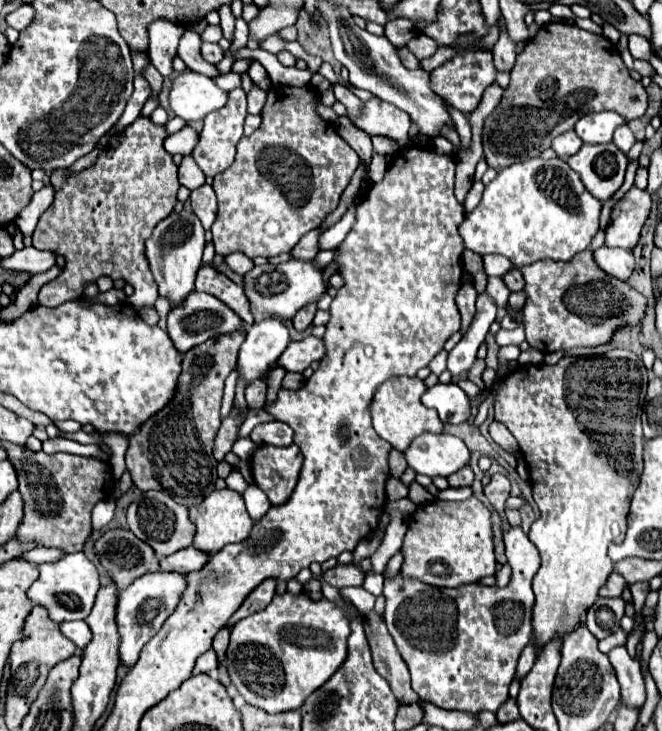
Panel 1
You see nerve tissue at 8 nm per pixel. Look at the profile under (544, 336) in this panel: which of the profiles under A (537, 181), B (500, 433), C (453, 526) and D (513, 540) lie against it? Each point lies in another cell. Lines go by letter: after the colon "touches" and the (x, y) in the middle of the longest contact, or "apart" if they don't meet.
A: touches (554, 260)
B: apart
C: apart
D: apart

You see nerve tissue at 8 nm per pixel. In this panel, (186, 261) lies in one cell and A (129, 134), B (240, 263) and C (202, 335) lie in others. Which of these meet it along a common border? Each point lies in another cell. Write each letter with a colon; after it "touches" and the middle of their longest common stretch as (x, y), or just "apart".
A: touches (146, 257)
B: apart
C: touches (183, 300)

